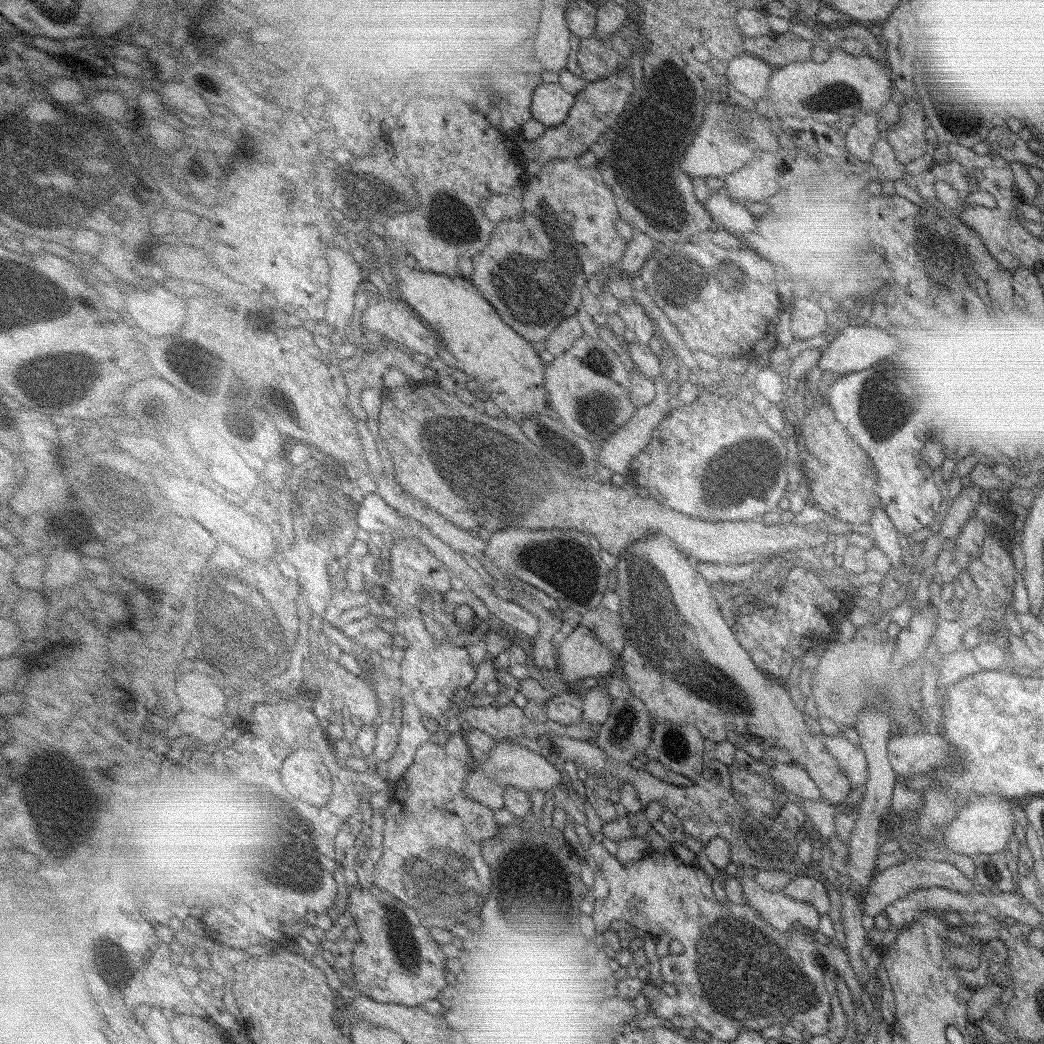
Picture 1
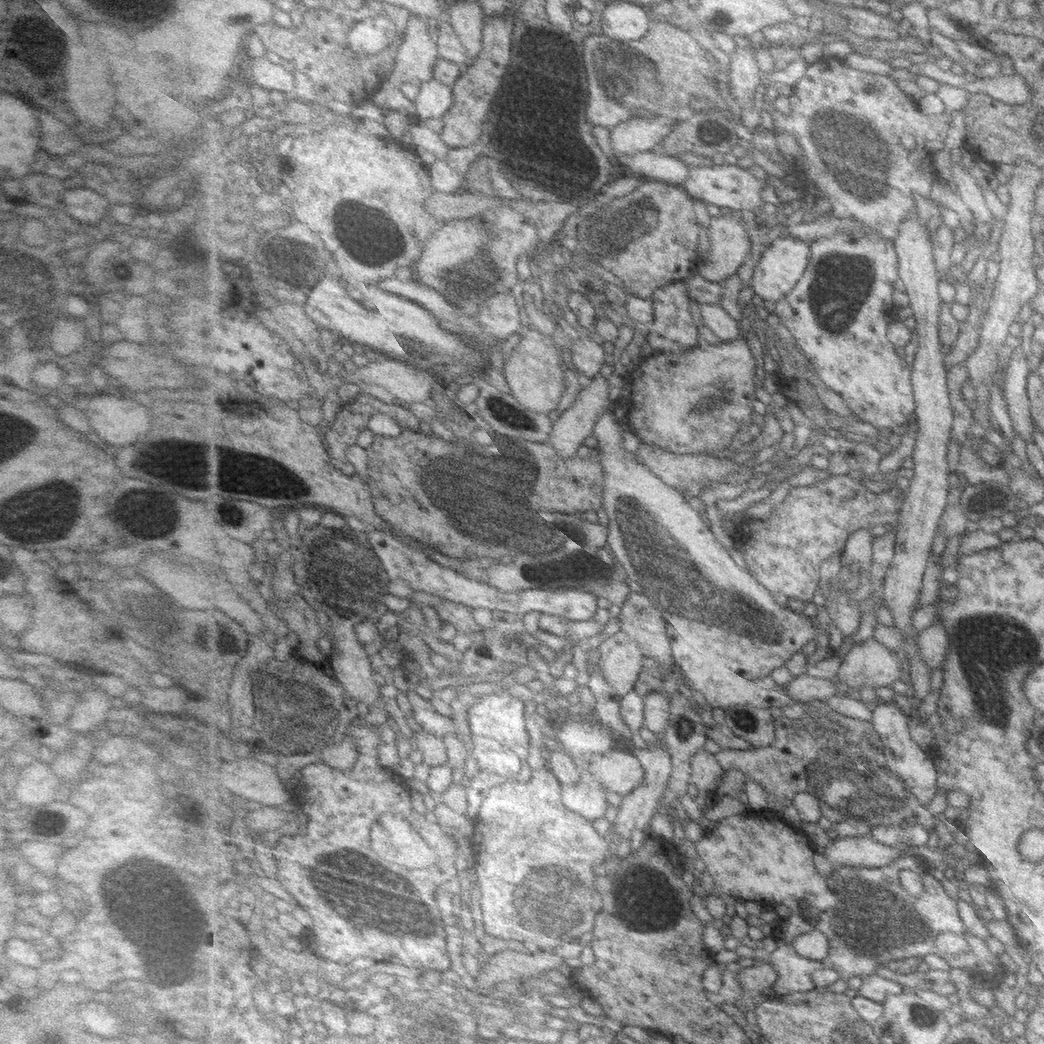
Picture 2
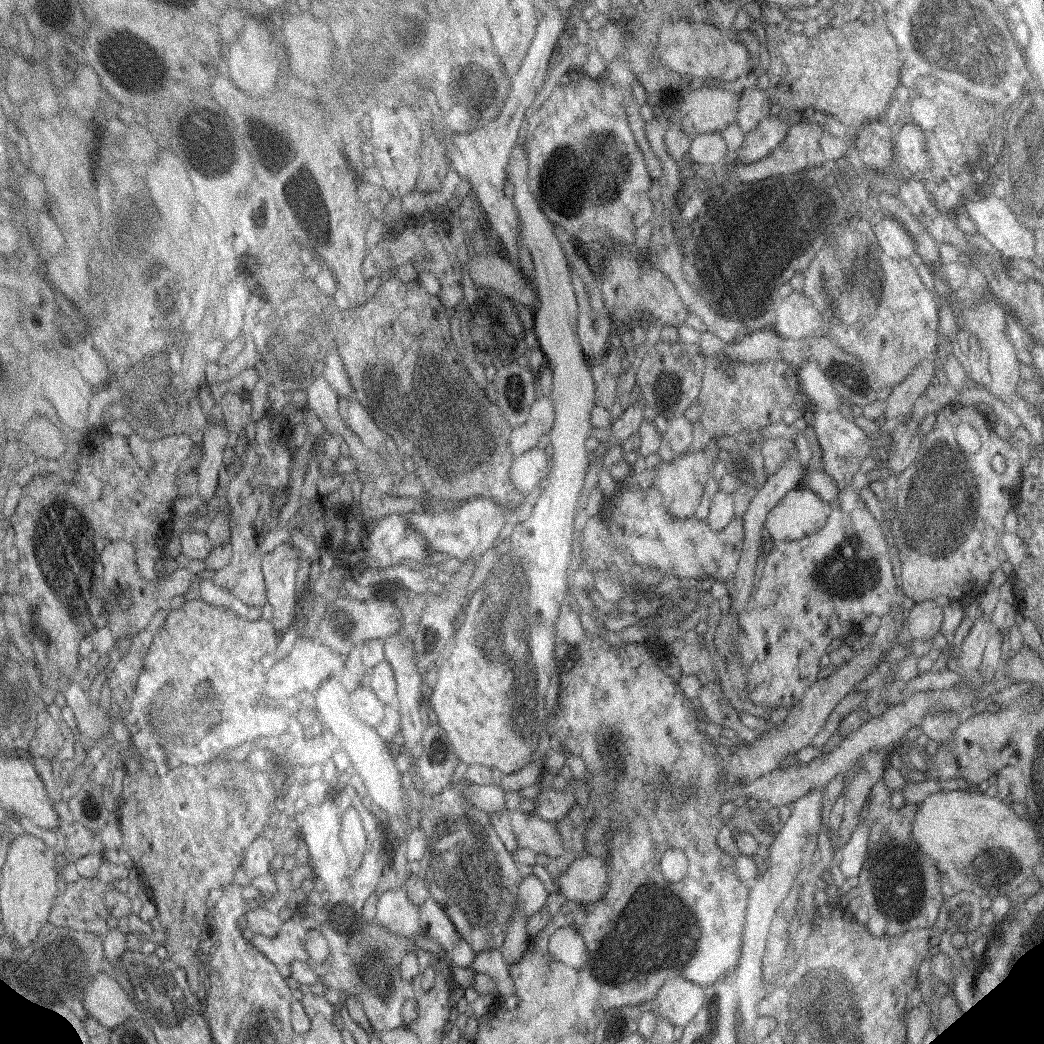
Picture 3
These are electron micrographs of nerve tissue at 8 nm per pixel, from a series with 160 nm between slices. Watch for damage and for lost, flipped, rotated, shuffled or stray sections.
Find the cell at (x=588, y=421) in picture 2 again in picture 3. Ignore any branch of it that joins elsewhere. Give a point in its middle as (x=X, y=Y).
(x=528, y=470)

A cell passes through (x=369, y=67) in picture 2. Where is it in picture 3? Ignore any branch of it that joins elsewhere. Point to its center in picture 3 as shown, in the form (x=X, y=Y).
(x=633, y=39)

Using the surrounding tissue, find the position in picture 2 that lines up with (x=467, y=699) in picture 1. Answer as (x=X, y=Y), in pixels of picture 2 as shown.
(x=526, y=721)

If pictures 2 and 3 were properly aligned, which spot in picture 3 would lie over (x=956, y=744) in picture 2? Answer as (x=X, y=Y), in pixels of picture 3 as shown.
(x=555, y=958)

